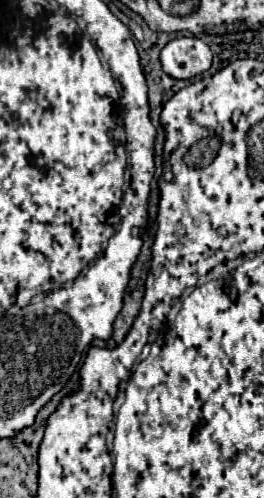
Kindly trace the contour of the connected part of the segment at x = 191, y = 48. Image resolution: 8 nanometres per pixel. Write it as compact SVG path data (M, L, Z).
M181 36L171 40L161 50L161 66L171 78L189 80L211 68L209 46L195 36Z

